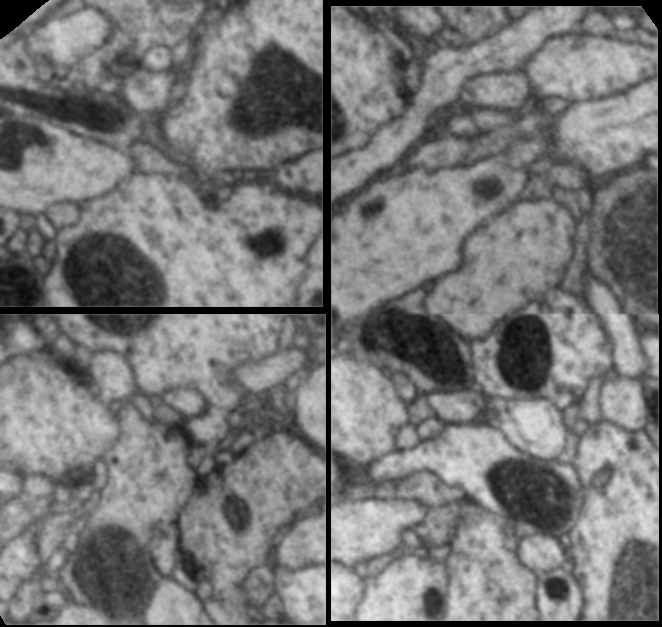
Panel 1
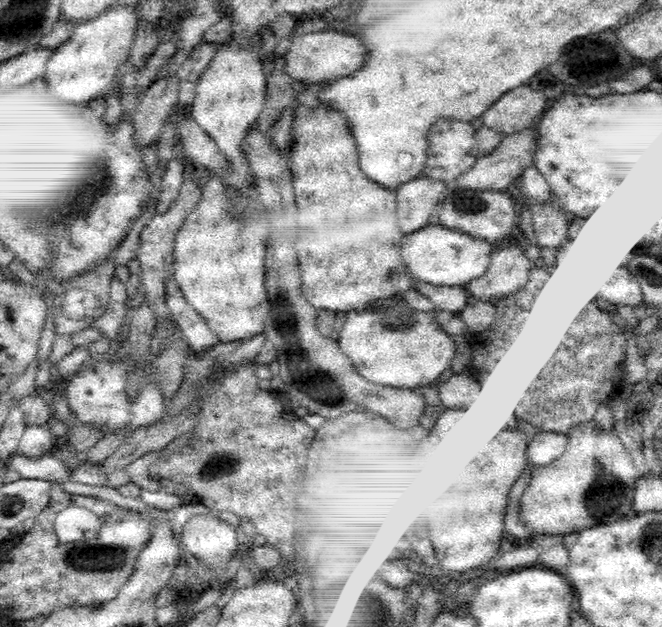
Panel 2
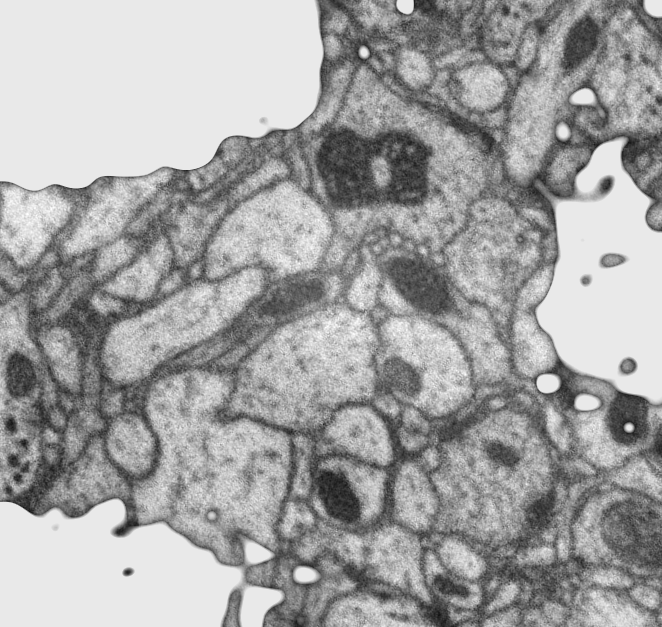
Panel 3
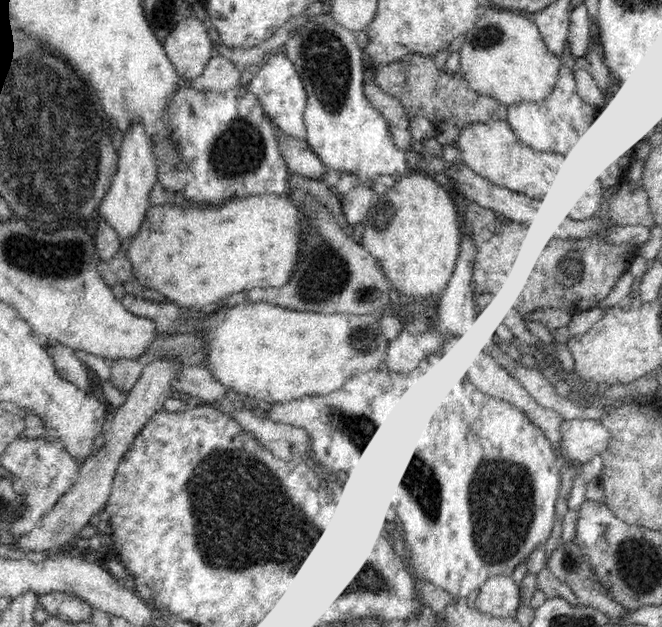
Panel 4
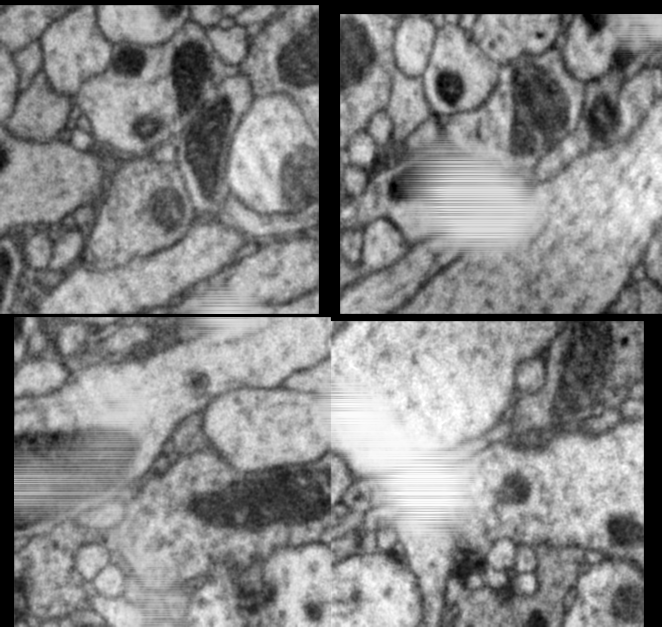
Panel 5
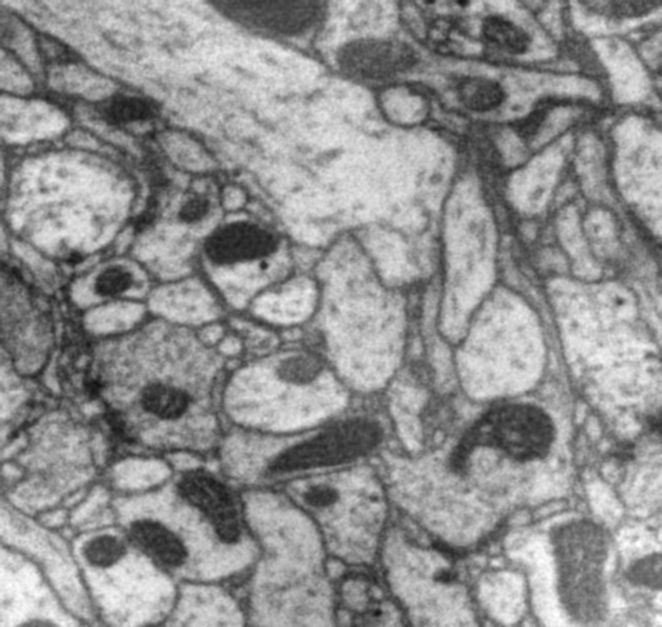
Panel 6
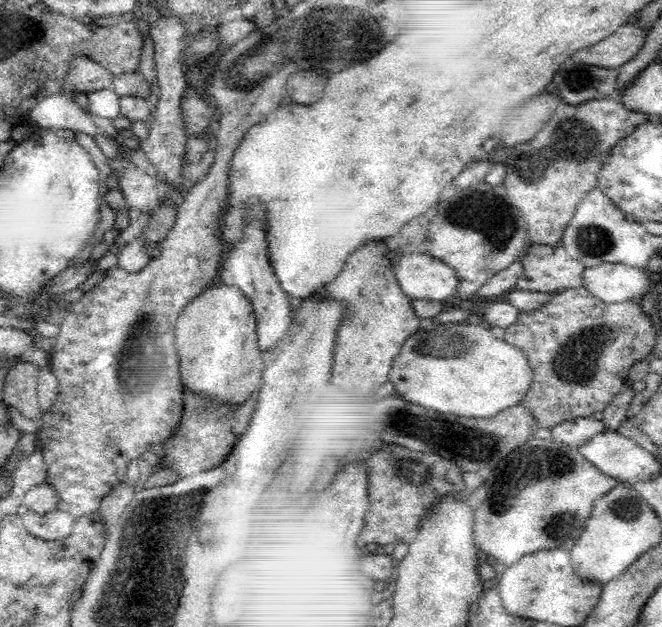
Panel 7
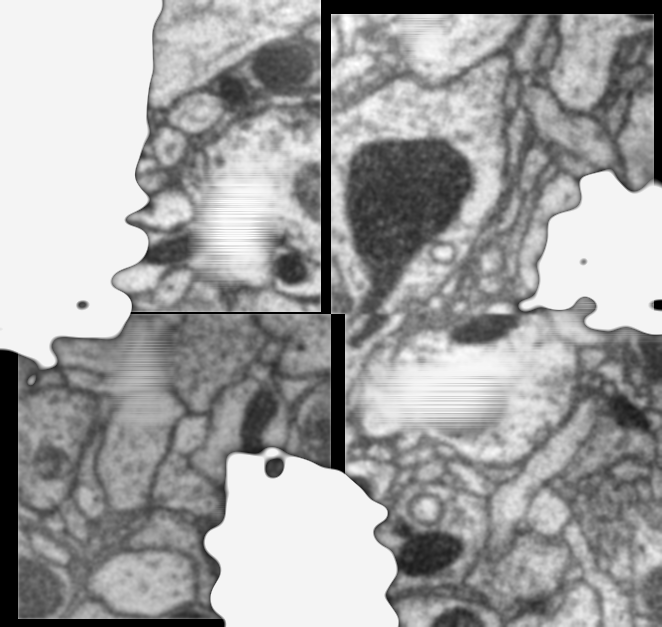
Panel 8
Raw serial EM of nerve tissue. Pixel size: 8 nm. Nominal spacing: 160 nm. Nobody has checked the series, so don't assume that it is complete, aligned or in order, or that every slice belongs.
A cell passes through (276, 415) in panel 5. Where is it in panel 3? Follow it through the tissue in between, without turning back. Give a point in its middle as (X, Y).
(285, 227)

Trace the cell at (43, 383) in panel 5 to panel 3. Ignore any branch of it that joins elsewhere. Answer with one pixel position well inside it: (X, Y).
(482, 86)

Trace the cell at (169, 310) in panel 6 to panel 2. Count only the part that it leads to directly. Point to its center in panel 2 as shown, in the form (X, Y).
(509, 270)

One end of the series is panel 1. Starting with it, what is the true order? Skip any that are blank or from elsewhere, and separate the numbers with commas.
1, 4, 8, 2, 3, 6, 7, 5

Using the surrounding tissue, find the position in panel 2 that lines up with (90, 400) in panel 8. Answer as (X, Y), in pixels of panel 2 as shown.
(400, 409)

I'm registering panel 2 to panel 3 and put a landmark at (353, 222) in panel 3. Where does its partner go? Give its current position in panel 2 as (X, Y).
(250, 373)

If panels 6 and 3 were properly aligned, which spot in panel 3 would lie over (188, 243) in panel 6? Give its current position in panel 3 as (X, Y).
(364, 539)

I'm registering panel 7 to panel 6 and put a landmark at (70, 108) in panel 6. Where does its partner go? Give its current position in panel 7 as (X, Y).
(647, 73)

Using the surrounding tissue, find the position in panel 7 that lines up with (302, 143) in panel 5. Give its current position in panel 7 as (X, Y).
(502, 352)

